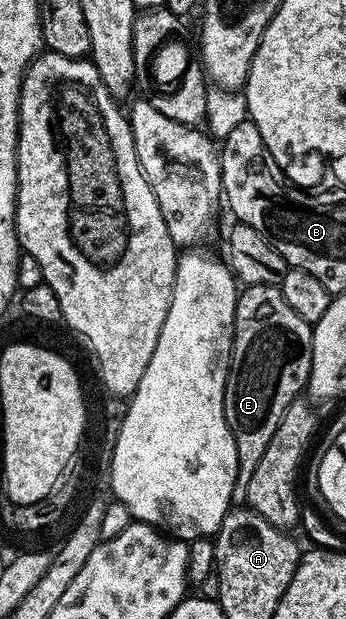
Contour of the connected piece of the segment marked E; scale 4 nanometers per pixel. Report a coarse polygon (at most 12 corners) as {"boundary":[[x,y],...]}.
{"boundary":[[244,285],[223,401],[246,499],[304,393],[312,323],[278,286]]}

